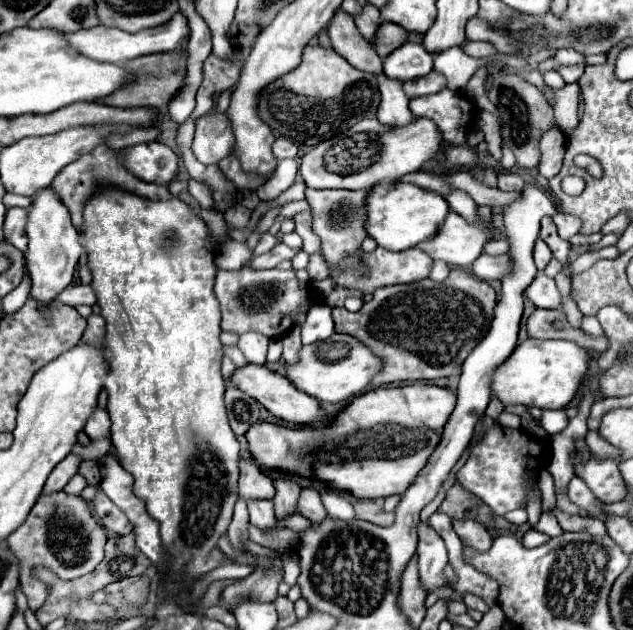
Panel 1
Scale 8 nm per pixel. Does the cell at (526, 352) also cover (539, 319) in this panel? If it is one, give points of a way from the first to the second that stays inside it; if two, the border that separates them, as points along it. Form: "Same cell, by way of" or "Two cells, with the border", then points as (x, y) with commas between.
Two cells, with the border (529, 337), (535, 339), (569, 340), (570, 342), (577, 343), (578, 346), (584, 347), (587, 351), (592, 352), (593, 354)

